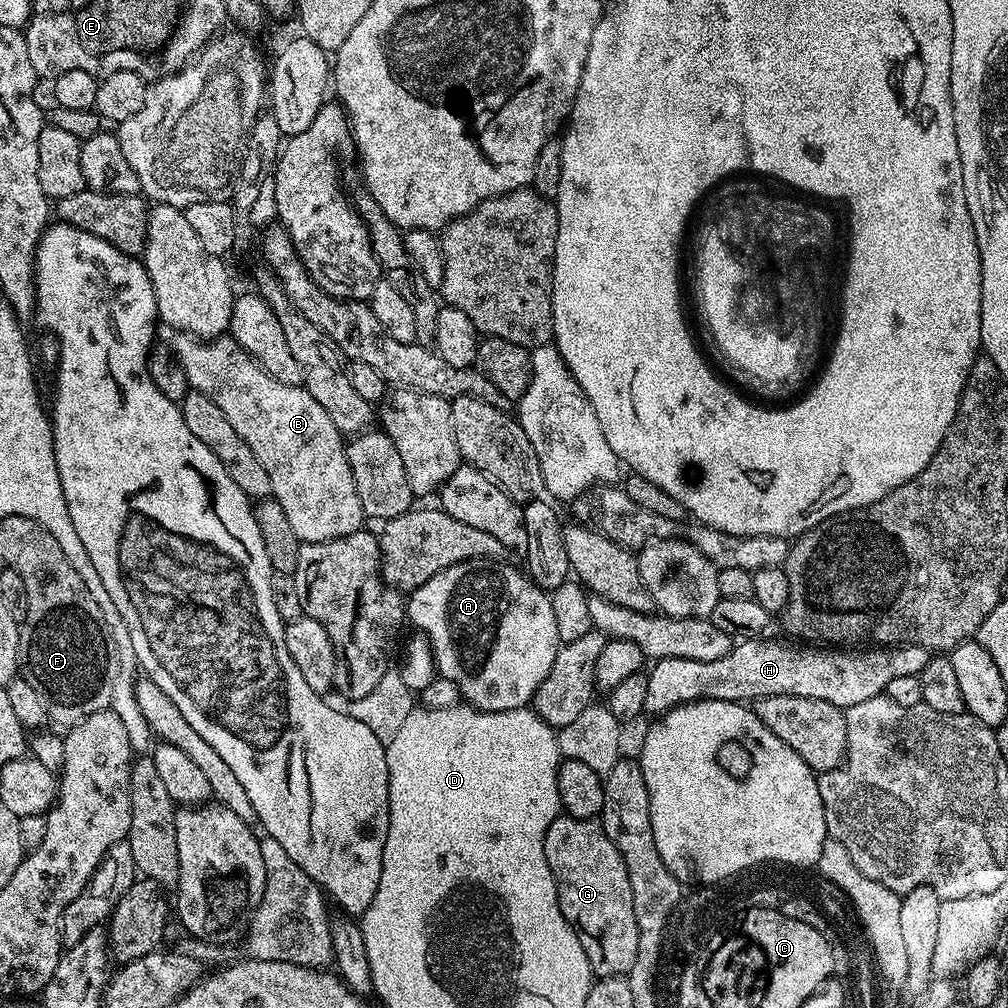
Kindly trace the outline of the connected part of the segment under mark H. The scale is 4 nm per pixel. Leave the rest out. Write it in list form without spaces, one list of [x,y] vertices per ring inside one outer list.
[[[744,638],[733,647],[730,654],[726,654],[726,658],[718,658],[715,662],[690,662],[690,658],[666,658],[665,660],[655,661],[651,665],[652,672],[647,673],[648,687],[646,691],[645,713],[663,714],[676,708],[680,704],[689,704],[692,700],[734,700],[737,702],[755,702],[766,698],[768,695],[797,695],[800,698],[821,699],[822,702],[832,703],[834,706],[847,710],[850,706],[854,706],[858,702],[866,702],[866,698],[874,698],[884,693],[886,686],[890,686],[893,678],[903,678],[904,675],[919,676],[920,671],[926,666],[926,662],[930,659],[929,649],[922,646],[914,646],[906,644],[903,646],[888,646],[883,650],[872,650],[876,652],[856,652],[851,656],[850,653],[844,652],[848,650],[833,650],[831,647],[824,646],[796,646],[800,648],[791,648],[788,644],[779,644],[776,640],[768,640],[769,638]]]

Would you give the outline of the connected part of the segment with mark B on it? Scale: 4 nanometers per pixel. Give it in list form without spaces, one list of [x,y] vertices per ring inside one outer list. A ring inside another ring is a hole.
[[[173,331],[171,335],[172,337],[167,337],[166,343],[178,358],[182,370],[186,370],[189,389],[193,392],[206,394],[206,398],[210,398],[214,402],[214,406],[218,406],[218,410],[222,410],[222,414],[226,414],[230,426],[234,426],[234,430],[238,430],[238,435],[242,437],[242,442],[246,442],[246,446],[250,446],[250,450],[254,450],[254,458],[258,458],[258,462],[262,462],[263,468],[266,469],[266,474],[270,474],[272,496],[280,503],[282,510],[286,510],[286,518],[294,529],[296,537],[305,544],[313,544],[314,542],[330,542],[334,538],[342,538],[346,534],[354,534],[361,531],[365,527],[366,517],[362,510],[362,502],[358,498],[358,486],[354,486],[354,474],[350,470],[345,437],[334,426],[334,422],[330,422],[330,414],[326,414],[326,410],[322,410],[322,406],[318,402],[314,402],[312,395],[303,386],[283,384],[275,380],[265,368],[261,368],[253,360],[250,353],[237,346],[231,335],[217,336],[216,339],[210,341],[198,340],[195,336],[191,336],[189,332]]]

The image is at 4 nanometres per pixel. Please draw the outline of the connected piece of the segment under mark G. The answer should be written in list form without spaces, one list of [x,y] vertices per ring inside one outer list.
[[[561,814],[550,822],[544,839],[546,862],[552,871],[558,894],[558,906],[572,924],[586,950],[586,962],[590,962],[593,977],[624,976],[632,971],[634,958],[638,958],[638,922],[634,918],[634,894],[630,890],[630,874],[626,874],[626,862],[618,854],[618,846],[610,842],[603,823],[593,818],[583,820]]]

